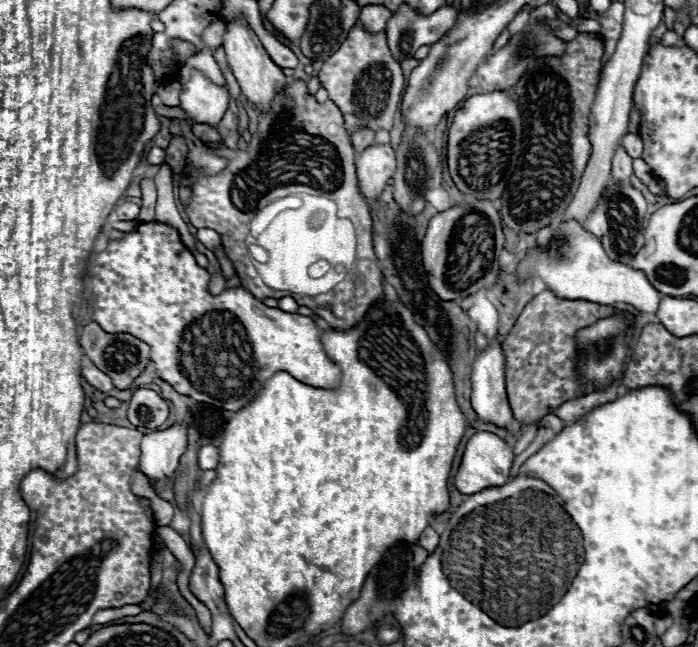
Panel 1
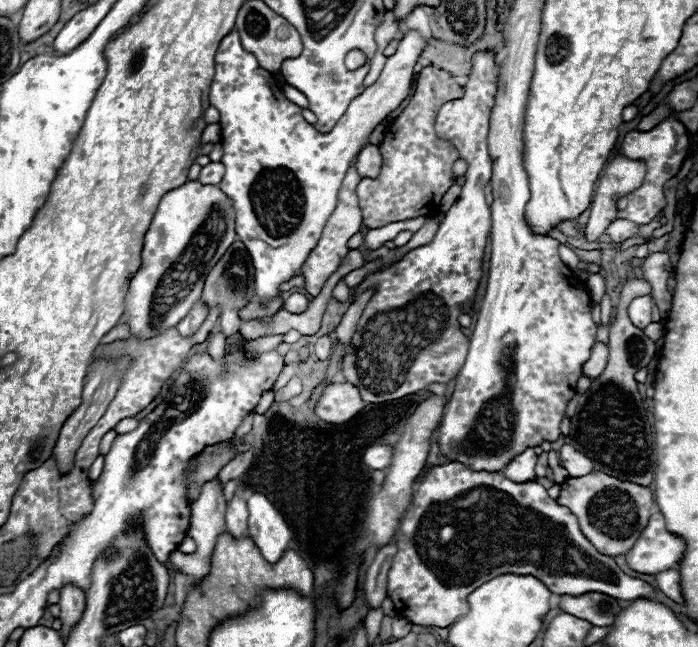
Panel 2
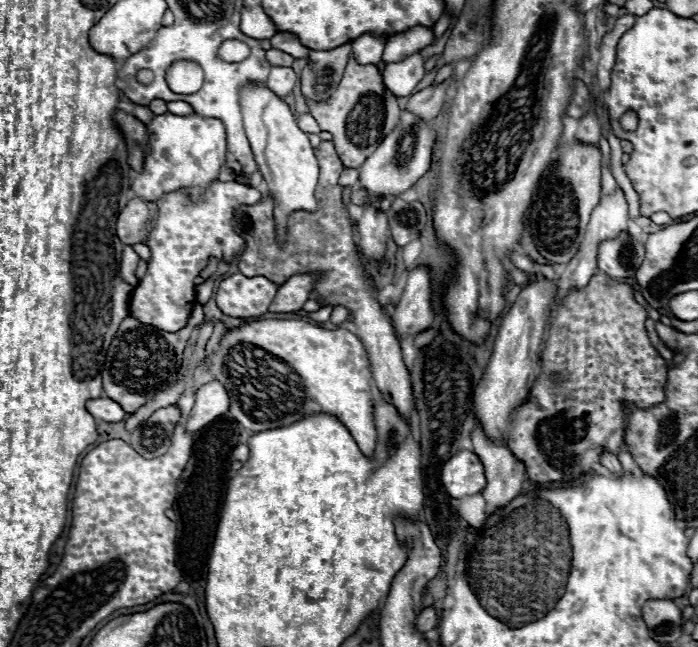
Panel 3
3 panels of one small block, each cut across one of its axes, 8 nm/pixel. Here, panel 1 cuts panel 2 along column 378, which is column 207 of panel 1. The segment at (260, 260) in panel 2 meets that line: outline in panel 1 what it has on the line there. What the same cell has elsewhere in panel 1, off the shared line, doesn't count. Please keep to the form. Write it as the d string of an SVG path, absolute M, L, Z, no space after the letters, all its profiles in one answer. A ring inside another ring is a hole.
M192 70L190 80L180 94L180 108L198 124L216 126L228 110L230 94L224 86L214 84L200 70Z

